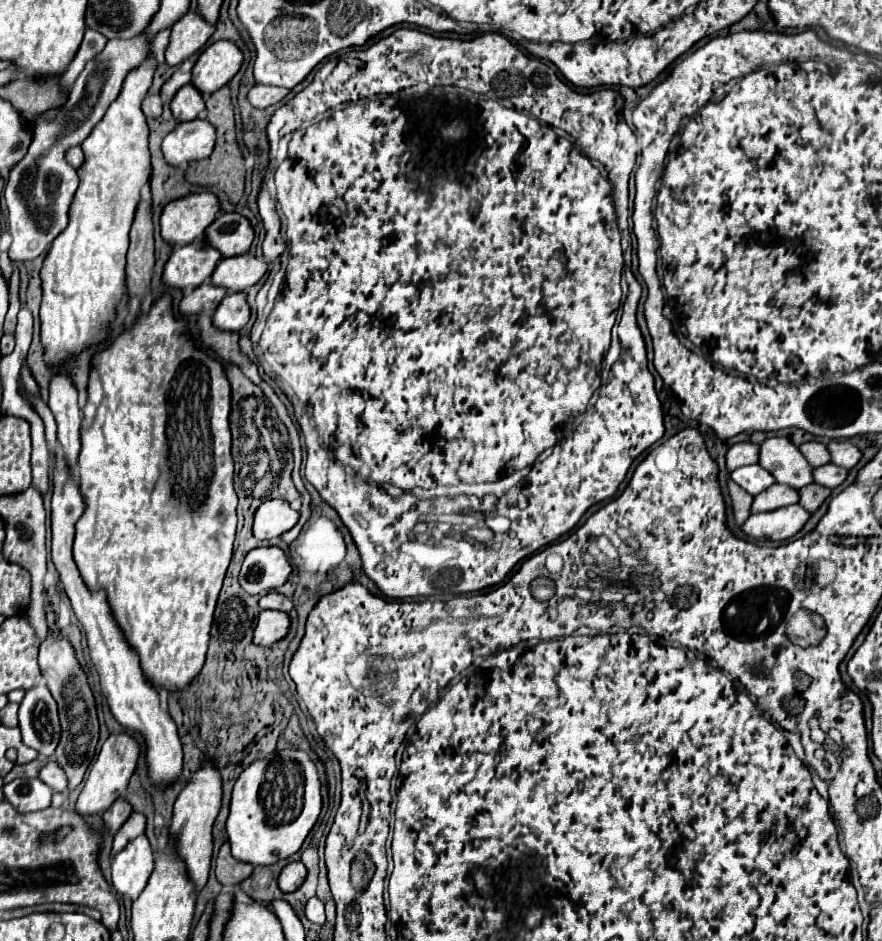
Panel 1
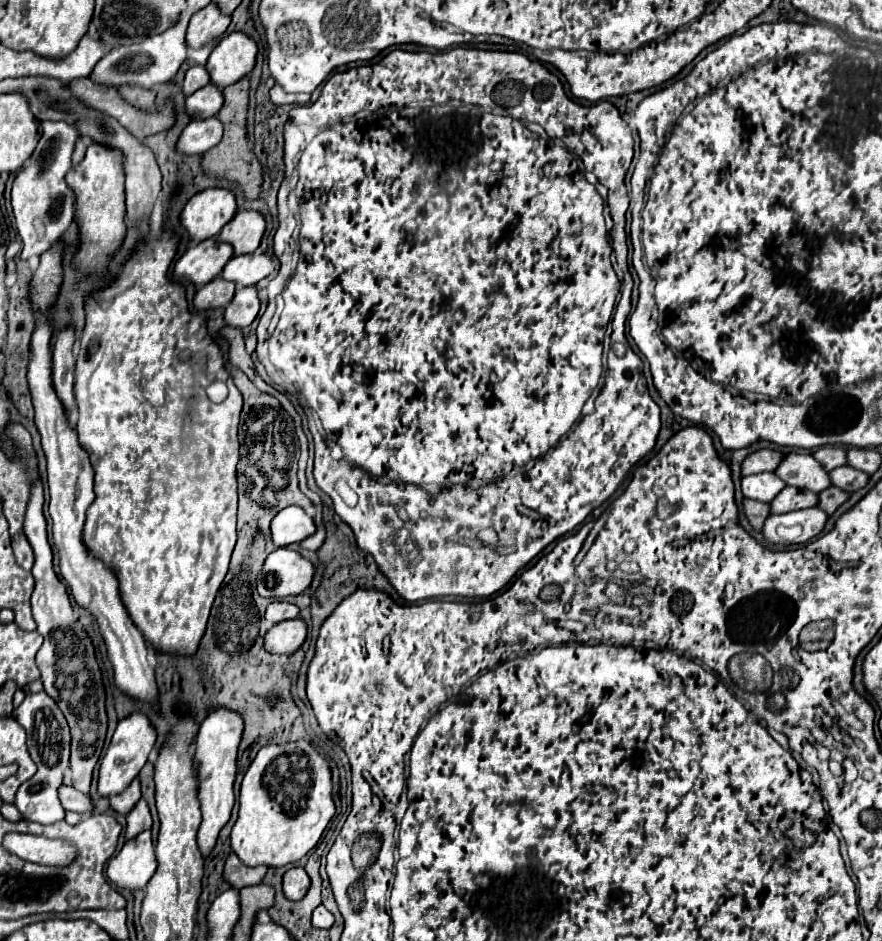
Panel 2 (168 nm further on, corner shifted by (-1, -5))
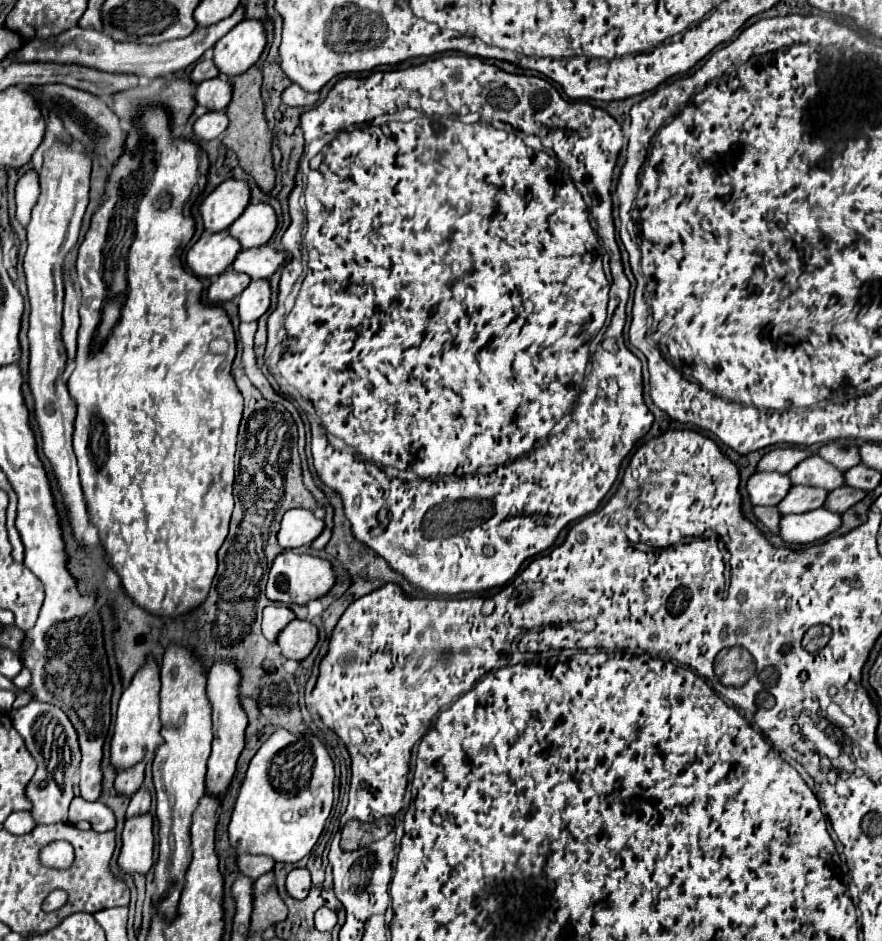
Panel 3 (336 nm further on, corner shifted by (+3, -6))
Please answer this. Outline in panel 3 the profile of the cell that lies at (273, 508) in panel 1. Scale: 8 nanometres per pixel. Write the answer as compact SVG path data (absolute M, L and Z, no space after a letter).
M293 508L283 514L277 540L281 548L299 548L311 544L323 532L323 520L315 518L311 510Z

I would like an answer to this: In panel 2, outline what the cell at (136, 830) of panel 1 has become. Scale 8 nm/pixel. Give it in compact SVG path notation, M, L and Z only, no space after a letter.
M141 799L127 815L127 827L125 827L125 837L133 839L137 833L151 829L151 813L149 807L145 803L145 799Z

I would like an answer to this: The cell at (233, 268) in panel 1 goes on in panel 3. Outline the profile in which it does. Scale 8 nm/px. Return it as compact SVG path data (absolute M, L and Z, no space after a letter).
M259 246L251 250L241 250L235 262L231 264L231 270L247 274L253 280L259 280L259 278L269 278L281 264L283 264L281 252L269 246Z

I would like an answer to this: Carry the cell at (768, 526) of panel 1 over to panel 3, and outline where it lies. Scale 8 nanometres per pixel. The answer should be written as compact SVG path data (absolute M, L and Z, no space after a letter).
M817 508L807 514L783 516L779 522L779 536L789 544L811 544L815 540L825 538L839 526L841 526L839 514L827 508Z

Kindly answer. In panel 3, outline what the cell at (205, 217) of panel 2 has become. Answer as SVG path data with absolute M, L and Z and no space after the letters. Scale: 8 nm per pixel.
M225 180L199 204L207 232L227 230L249 204L249 186L241 180Z

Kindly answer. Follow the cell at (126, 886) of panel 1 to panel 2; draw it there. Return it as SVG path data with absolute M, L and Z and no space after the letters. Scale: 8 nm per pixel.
M143 831L129 839L123 849L109 861L107 877L123 889L145 889L157 869L151 831Z

